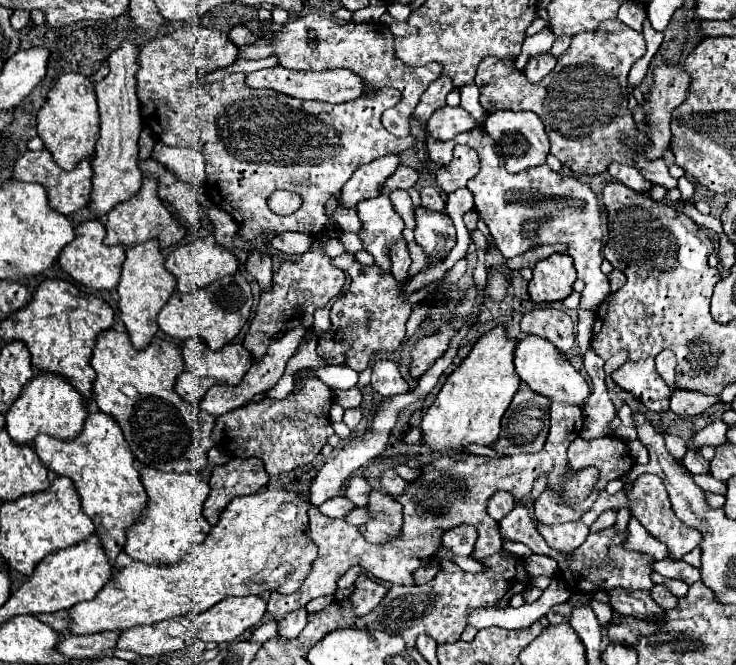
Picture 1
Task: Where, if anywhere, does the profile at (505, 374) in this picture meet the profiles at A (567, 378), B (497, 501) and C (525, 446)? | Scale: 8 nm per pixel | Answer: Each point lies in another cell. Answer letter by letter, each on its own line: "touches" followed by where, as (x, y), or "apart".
A: touches (513, 362)
B: apart
C: touches (511, 400)

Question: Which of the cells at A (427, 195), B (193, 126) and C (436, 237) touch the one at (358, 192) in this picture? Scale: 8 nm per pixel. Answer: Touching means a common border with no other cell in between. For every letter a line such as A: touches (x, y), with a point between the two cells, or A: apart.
A: apart
B: touches (362, 165)
C: apart

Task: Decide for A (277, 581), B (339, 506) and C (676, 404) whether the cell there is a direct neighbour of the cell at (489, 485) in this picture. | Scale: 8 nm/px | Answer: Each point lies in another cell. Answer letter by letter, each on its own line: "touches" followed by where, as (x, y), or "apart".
A: touches (313, 541)
B: touches (327, 516)
C: apart

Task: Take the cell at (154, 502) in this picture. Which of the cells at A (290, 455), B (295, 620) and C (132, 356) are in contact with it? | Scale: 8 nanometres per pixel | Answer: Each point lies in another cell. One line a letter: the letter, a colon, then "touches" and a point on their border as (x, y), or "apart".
A: apart
B: apart
C: touches (166, 471)

